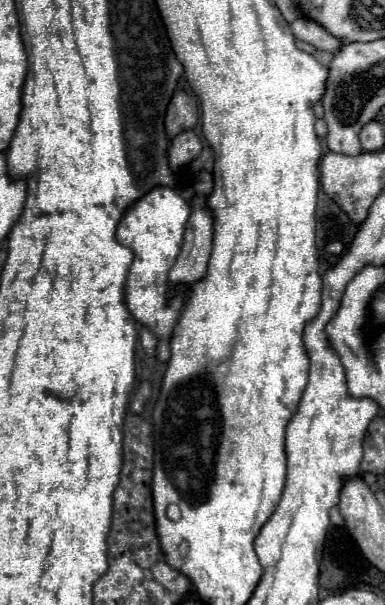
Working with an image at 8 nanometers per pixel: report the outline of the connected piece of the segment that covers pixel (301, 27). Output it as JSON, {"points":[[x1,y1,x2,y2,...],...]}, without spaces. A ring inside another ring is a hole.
{"points":[[304,17,296,19,292,23,292,31,294,31,296,39,306,41,306,43,322,49,322,51,328,51,328,53,336,53,342,47,342,39,330,35,324,27,320,27,312,19,304,19]]}

